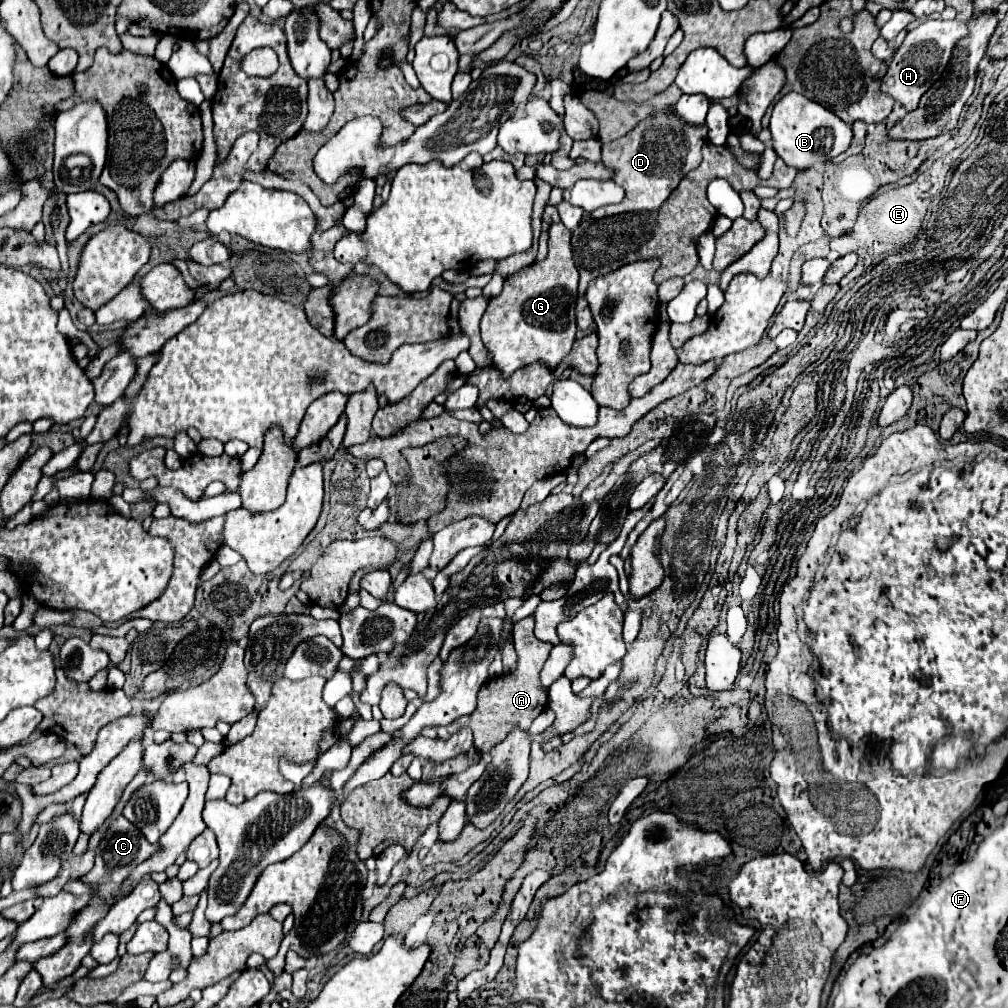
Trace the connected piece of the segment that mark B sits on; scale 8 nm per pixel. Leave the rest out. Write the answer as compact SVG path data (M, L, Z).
M790 92L782 96L772 110L770 118L770 132L772 132L772 148L788 166L796 170L812 168L814 164L828 162L830 158L842 154L852 142L852 128L850 124L842 122L830 110L820 106L818 102L810 102L806 96L798 92Z

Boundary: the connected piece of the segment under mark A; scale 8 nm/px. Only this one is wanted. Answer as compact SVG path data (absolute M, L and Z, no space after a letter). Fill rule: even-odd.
M528 616L514 624L514 648L518 654L516 670L490 678L478 692L478 708L470 716L462 716L448 726L438 726L438 738L448 738L462 726L468 726L474 732L474 750L478 754L486 754L496 744L500 744L514 726L520 726L522 730L530 728L534 718L548 706L548 688L540 684L540 670L550 656L552 644L538 642L538 638L534 636L534 618Z

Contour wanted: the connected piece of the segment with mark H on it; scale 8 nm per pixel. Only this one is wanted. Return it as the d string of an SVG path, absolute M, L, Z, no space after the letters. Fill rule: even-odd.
M926 20L918 28L910 30L902 42L902 46L896 50L894 58L888 64L888 72L882 80L882 90L890 94L894 100L898 100L906 110L914 110L922 98L922 94L932 86L934 72L942 74L948 66L952 48L958 38L966 36L966 24L960 20Z

